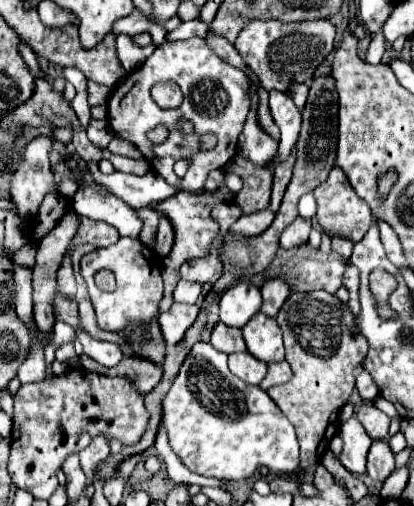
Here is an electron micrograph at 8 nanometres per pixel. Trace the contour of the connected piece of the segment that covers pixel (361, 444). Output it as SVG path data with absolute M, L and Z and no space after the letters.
M352 416L348 422L340 426L340 436L344 440L344 448L338 456L338 460L352 472L352 474L364 474L366 472L366 454L372 438L368 438L368 432L360 426L360 422Z

